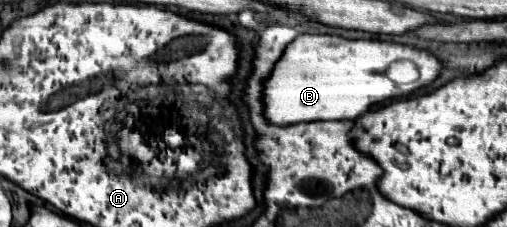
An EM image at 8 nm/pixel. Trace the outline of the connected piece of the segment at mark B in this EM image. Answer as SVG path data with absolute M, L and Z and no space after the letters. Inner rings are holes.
M301 34L297 42L291 42L289 50L281 56L281 62L277 62L277 68L269 76L269 82L265 82L265 114L269 122L273 124L295 124L295 122L313 122L313 120L357 120L365 112L369 112L371 106L383 104L387 100L405 98L411 96L415 90L421 90L435 82L443 70L443 64L437 56L433 56L429 50L413 48L407 44L395 44L395 42L381 42L381 40L347 40L341 36L329 36L329 34ZM395 60L411 60L419 66L419 80L413 84L397 86L393 82L387 82L387 76L383 70L395 62Z

